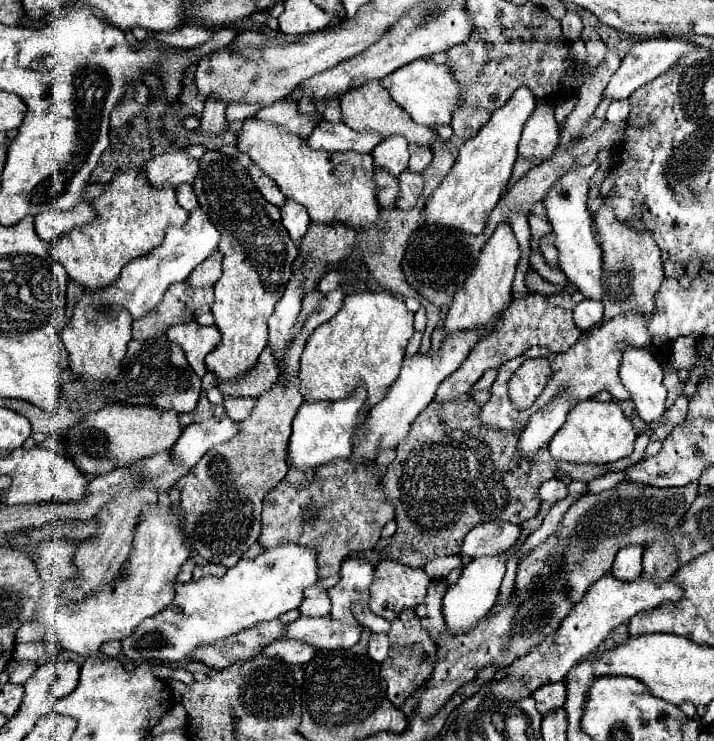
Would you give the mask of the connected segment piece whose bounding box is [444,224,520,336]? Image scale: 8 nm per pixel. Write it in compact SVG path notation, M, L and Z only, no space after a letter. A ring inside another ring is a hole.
M500 224L494 230L494 234L490 236L490 240L486 242L486 246L482 248L482 254L480 254L474 270L466 278L464 286L460 288L460 292L454 294L452 306L444 320L446 336L484 326L496 314L500 314L504 308L508 308L508 304L512 300L512 280L516 274L518 258L520 258L520 248L518 248L518 242L514 238L510 224Z

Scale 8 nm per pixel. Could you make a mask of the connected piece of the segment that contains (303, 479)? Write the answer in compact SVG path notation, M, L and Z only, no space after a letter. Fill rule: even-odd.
M290 468L288 474L286 474L286 480L288 480L290 484L294 484L296 488L300 488L300 486L306 486L306 484L312 480L312 476L314 476L312 470L310 470L310 472L298 472L296 468Z

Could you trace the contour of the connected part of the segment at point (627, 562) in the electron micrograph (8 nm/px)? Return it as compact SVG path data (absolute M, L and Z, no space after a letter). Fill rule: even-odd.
M626 546L616 554L616 560L612 564L612 576L618 580L638 580L642 574L642 552L644 548L638 546Z

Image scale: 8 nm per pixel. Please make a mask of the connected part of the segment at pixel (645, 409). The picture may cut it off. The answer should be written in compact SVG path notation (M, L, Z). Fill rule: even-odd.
M626 346L622 350L620 380L630 392L630 400L636 404L640 418L652 424L666 412L666 388L662 386L662 366L658 358L646 348Z

